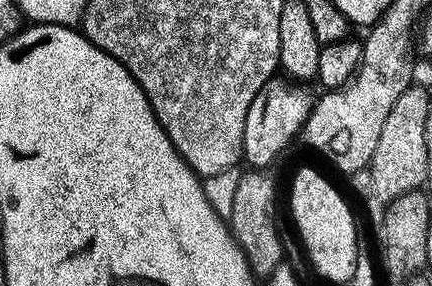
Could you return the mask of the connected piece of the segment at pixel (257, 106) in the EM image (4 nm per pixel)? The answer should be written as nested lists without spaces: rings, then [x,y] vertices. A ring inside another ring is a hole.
[[[273,77],[264,85],[261,93],[253,97],[249,117],[245,117],[243,134],[243,159],[248,168],[270,168],[270,163],[302,132],[313,106],[313,95],[303,87],[306,86],[292,85],[286,78]]]

